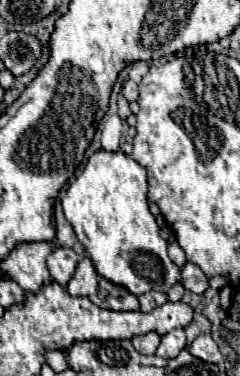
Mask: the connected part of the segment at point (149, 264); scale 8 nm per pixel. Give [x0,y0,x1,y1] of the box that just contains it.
[61,150,179,296]

